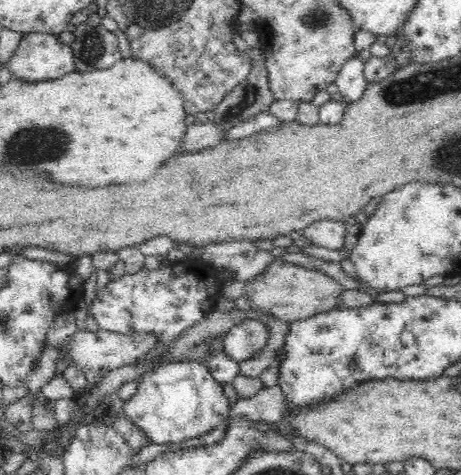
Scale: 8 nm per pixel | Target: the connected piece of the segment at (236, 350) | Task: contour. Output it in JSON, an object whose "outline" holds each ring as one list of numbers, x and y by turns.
{"outline":[[250,319,234,326,223,341,223,352,238,364,251,360,269,341,269,330,259,320]]}

